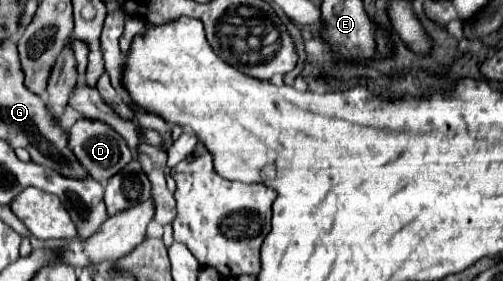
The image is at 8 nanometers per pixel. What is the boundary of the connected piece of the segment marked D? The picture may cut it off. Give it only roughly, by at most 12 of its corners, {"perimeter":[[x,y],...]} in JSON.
{"perimeter":[[77,120],[69,148],[105,184],[133,160],[111,126]]}

